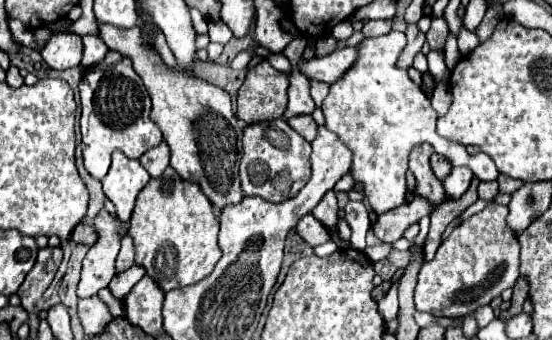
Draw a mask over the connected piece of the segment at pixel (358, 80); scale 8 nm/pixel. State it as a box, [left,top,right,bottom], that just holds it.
[322,31,498,215]

